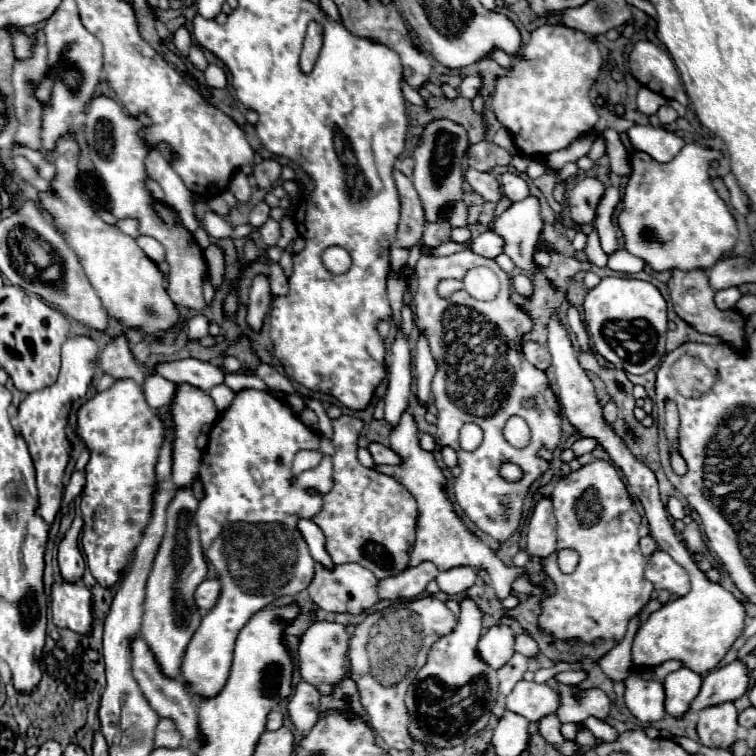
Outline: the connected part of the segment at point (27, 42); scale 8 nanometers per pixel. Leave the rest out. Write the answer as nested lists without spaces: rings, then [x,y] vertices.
[[[8,28],[8,32],[10,32],[12,38],[14,38],[14,54],[16,54],[16,58],[28,58],[34,42],[32,42],[28,36],[20,34],[16,28]]]

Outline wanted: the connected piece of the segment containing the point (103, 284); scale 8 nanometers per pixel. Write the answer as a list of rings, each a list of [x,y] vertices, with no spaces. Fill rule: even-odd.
[[[70,132],[64,136],[64,140],[60,140],[60,144],[56,144],[56,156],[52,160],[56,166],[56,176],[50,180],[50,190],[38,192],[40,210],[52,216],[56,230],[76,252],[92,288],[102,300],[104,310],[116,318],[122,328],[140,330],[152,338],[164,338],[166,332],[170,332],[180,320],[178,306],[170,300],[164,286],[164,274],[160,272],[158,264],[144,254],[132,236],[124,234],[116,226],[106,224],[76,190],[78,158],[80,146]]]

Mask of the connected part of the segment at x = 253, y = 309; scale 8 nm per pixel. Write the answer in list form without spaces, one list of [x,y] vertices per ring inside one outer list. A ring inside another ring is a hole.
[[[260,274],[254,278],[252,288],[250,288],[250,298],[248,298],[248,324],[254,330],[260,330],[264,314],[268,312],[272,304],[272,294],[270,294],[270,278]]]

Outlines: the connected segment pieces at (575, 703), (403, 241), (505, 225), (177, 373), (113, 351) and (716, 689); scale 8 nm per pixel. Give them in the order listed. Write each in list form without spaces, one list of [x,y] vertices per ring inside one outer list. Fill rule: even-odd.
[[[558,682],[562,706],[556,716],[560,722],[586,722],[590,716],[606,722],[610,714],[610,698],[600,688],[578,688]]]
[[[396,170],[394,180],[396,180],[396,186],[398,186],[400,204],[402,204],[396,244],[400,248],[412,250],[422,240],[422,232],[424,232],[424,226],[426,226],[424,208],[420,204],[420,196],[418,196],[410,178],[406,178],[402,172]]]
[[[526,196],[512,204],[494,222],[494,232],[504,238],[504,254],[526,272],[542,272],[542,266],[534,262],[542,224],[540,200],[536,196]]]
[[[196,358],[178,360],[170,364],[158,364],[158,374],[172,380],[172,382],[190,382],[200,386],[202,390],[212,390],[218,384],[224,384],[224,370],[210,362],[202,362]]]
[[[124,336],[108,342],[108,346],[102,350],[102,354],[98,358],[98,364],[100,364],[100,370],[104,374],[108,374],[108,376],[112,376],[116,380],[130,378],[130,380],[134,380],[140,386],[146,380],[146,374],[142,370],[144,364],[134,360]]]
[[[734,660],[726,664],[724,668],[716,668],[704,678],[702,690],[696,696],[696,700],[690,706],[690,712],[698,712],[706,706],[722,704],[728,700],[738,700],[744,696],[750,688],[750,676],[748,666],[744,660]]]

